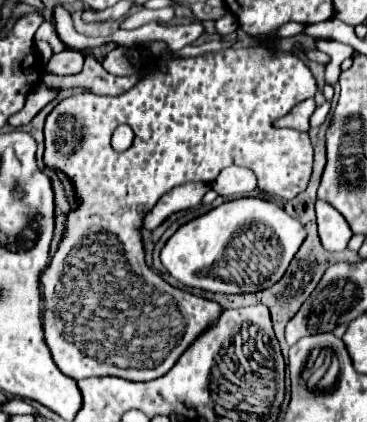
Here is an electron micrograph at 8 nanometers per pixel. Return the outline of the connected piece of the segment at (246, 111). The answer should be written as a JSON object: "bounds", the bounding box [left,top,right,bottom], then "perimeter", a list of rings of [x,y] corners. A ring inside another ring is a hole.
{"bounds":[40,46,316,382],"perimeter":[[[256,46],[226,48],[218,54],[180,60],[168,60],[170,54],[172,50],[164,50],[150,56],[146,72],[128,92],[116,98],[78,94],[62,100],[46,118],[44,162],[70,176],[80,206],[68,214],[64,240],[52,256],[50,266],[40,276],[44,294],[44,336],[56,366],[74,380],[92,376],[116,376],[134,382],[156,380],[220,318],[222,306],[218,302],[172,288],[144,264],[144,248],[138,230],[142,228],[144,214],[160,196],[186,182],[214,182],[216,176],[232,164],[250,168],[262,192],[284,200],[292,200],[304,192],[310,180],[314,152],[308,134],[278,130],[272,124],[286,116],[298,102],[314,98],[316,94],[316,78],[302,58],[292,52]],[[160,60],[168,60],[166,70],[170,74],[156,68]],[[74,124],[80,126],[78,140]],[[118,124],[130,124],[136,134],[132,146],[124,152],[116,152],[110,146],[112,132]]]}

